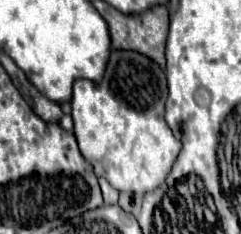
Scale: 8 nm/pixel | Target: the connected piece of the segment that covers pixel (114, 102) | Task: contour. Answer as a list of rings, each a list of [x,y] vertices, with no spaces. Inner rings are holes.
[[[110,51],[106,73],[102,81],[94,83],[88,79],[76,79],[72,89],[72,121],[74,137],[78,141],[80,153],[94,167],[96,177],[104,177],[118,191],[134,191],[144,195],[154,187],[162,185],[174,159],[180,153],[182,143],[172,135],[164,121],[166,103],[166,75],[158,63],[138,51]]]

